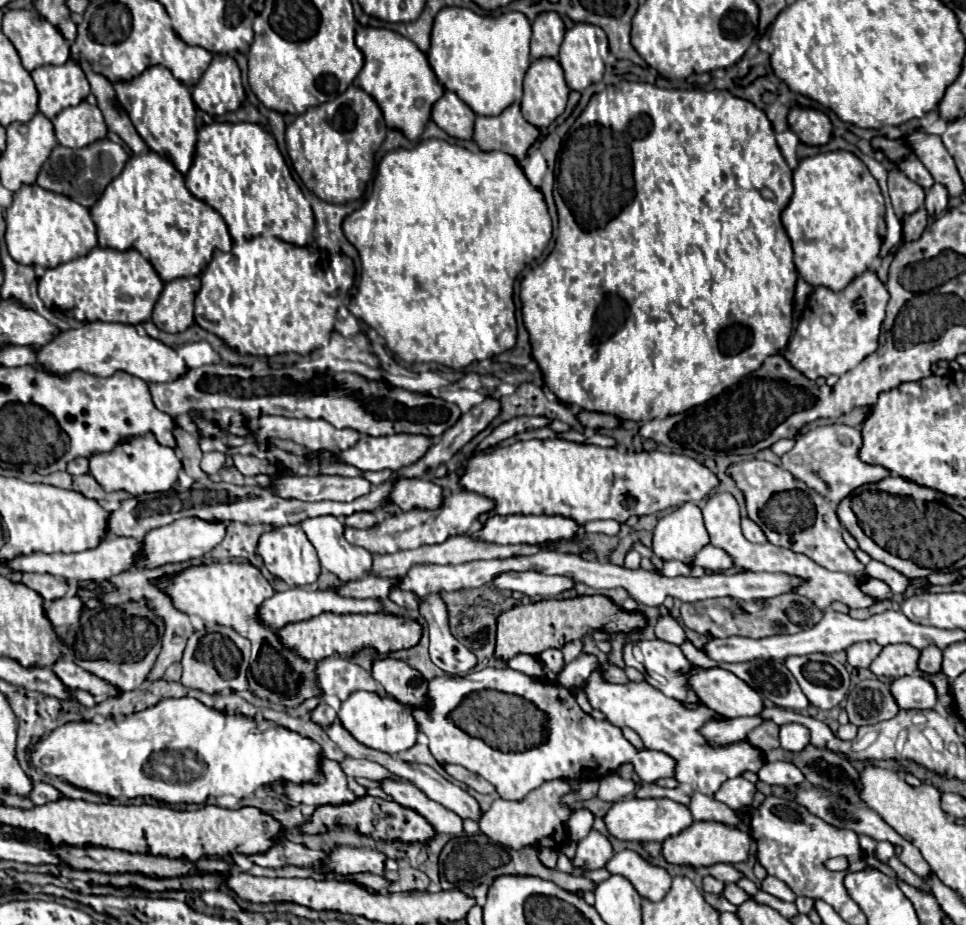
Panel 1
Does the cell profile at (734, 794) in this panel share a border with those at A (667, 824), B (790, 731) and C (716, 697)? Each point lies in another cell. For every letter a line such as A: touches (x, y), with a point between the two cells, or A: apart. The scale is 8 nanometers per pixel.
A: apart
B: apart
C: apart

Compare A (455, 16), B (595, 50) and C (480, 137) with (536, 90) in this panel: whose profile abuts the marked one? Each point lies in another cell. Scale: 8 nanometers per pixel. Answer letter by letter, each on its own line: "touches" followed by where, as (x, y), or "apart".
A: touches (523, 80)
B: touches (563, 74)
C: touches (527, 119)

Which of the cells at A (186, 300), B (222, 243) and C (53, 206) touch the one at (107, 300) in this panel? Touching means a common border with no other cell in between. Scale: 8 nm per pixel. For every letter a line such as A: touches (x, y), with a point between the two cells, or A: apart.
A: touches (156, 301)
B: touches (141, 255)
C: touches (72, 259)

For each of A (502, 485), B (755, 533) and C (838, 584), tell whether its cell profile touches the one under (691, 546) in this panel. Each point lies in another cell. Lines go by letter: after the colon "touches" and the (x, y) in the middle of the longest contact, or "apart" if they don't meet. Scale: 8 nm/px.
A: touches (681, 504)
B: apart
C: touches (704, 524)

